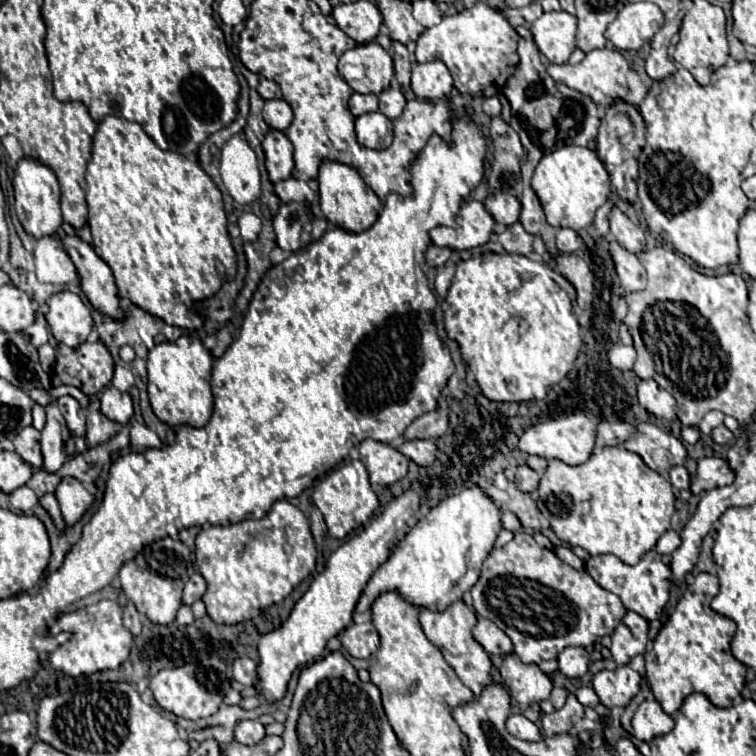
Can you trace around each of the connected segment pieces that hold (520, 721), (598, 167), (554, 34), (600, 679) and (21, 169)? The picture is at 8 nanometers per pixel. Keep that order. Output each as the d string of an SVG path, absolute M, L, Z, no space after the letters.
M512 713L508 719L506 719L506 731L522 741L540 741L542 735L540 735L540 729L530 721L526 719L522 713Z
M566 145L540 159L532 175L532 189L536 191L546 221L552 227L568 227L580 231L592 225L596 209L608 201L610 177L594 151L588 147Z
M566 11L544 13L532 23L530 31L548 63L566 63L576 49L576 17Z
M628 665L616 667L614 671L600 671L594 675L594 691L600 703L608 709L626 707L630 699L640 691L642 677Z
M22 157L14 175L14 195L16 195L16 215L28 235L34 239L54 235L62 225L62 211L60 211L60 187L58 179L50 167L38 163L36 159Z

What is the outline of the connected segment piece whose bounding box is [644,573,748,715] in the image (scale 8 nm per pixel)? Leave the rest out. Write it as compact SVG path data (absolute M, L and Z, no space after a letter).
M700 573L686 587L686 593L674 607L668 621L662 625L650 651L646 651L646 679L662 709L672 715L682 701L694 693L704 693L716 707L730 707L744 689L746 665L730 651L736 625L732 619L710 609L710 601L718 593L718 577Z

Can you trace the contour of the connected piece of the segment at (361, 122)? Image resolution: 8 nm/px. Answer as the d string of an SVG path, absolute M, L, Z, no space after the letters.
M364 113L356 119L356 135L364 147L384 149L392 143L392 121L382 113Z

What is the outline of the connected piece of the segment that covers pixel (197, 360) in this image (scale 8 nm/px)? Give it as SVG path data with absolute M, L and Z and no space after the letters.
M184 335L172 343L160 343L148 353L148 399L154 415L170 425L194 425L202 427L210 419L214 395L210 391L210 373L214 357L204 349L202 341L192 335Z

